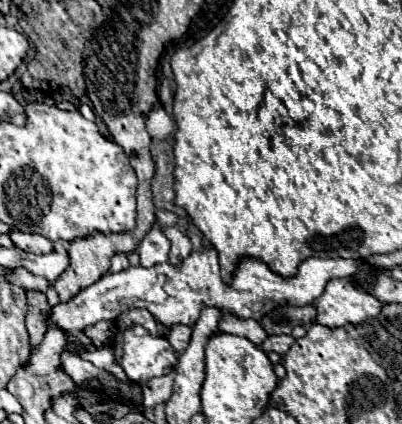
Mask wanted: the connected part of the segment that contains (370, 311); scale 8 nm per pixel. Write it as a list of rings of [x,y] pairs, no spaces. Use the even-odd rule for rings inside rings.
[[[366,276],[330,280],[324,294],[314,302],[314,322],[328,328],[338,328],[344,324],[362,324],[376,318],[382,310],[382,304],[370,292],[356,290],[354,282],[362,280],[366,280]]]

